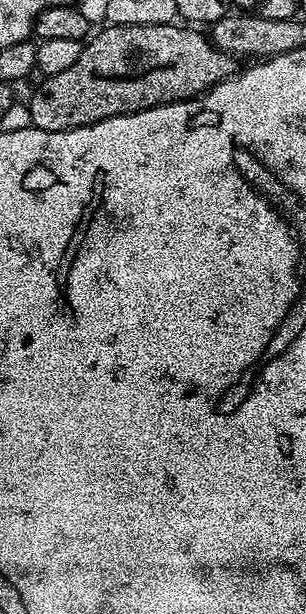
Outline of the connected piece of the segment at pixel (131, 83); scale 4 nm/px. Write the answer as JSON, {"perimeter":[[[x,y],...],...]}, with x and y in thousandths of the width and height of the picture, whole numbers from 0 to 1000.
{"perimeter":[[[582,37],[500,42],[369,39],[327,44],[275,70],[265,94],[252,94],[252,101],[239,101],[225,114],[183,124],[150,125],[137,132],[141,138],[105,153],[88,169],[101,187],[101,207],[196,215],[229,208],[261,208],[281,202],[310,202],[343,192],[487,179],[500,173],[562,169],[582,163],[627,163],[637,156],[660,156],[667,150],[680,150],[703,137],[771,122],[771,93],[693,72],[667,54],[663,59],[650,54],[660,50],[624,42],[585,44]]]}

